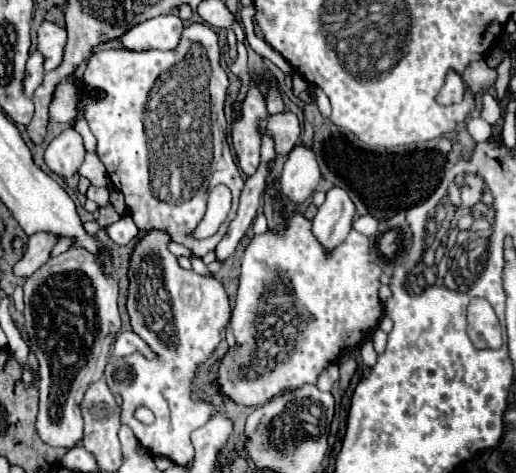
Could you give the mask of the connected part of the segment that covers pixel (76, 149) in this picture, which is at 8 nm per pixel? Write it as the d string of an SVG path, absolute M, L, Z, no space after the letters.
M67 128L55 140L49 142L45 150L45 164L53 174L61 178L71 178L77 174L83 156L85 148L81 136L73 128Z

